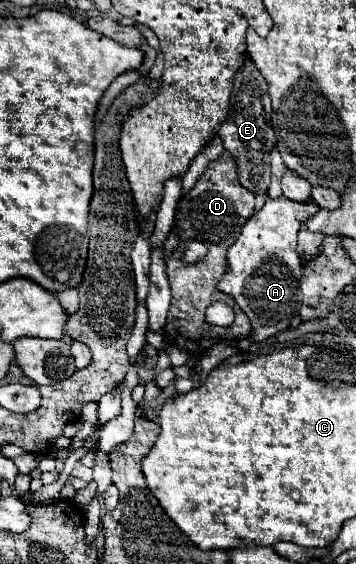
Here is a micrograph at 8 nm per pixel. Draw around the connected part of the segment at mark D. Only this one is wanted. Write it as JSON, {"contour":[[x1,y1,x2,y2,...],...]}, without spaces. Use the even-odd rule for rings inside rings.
{"contour":[[223,151,219,159,209,163,207,171,197,179,195,189,183,195,179,203,177,219,175,219,179,247,171,251,165,261,167,279,173,291,165,335,179,349,189,351,189,353,199,353,199,349,209,349,219,339,241,339,249,335,249,329,251,329,249,317,245,317,241,307,235,305,233,297,217,289,217,281,227,273,229,245,239,237,245,221,253,215,253,211,255,211,255,197,245,187,241,187,237,161,233,161,233,157,229,157,227,151],[185,239,199,239,209,247,209,253,197,265,187,267,179,261],[215,301,223,301,235,311,235,321,231,327,215,327,205,321,205,309]]}

